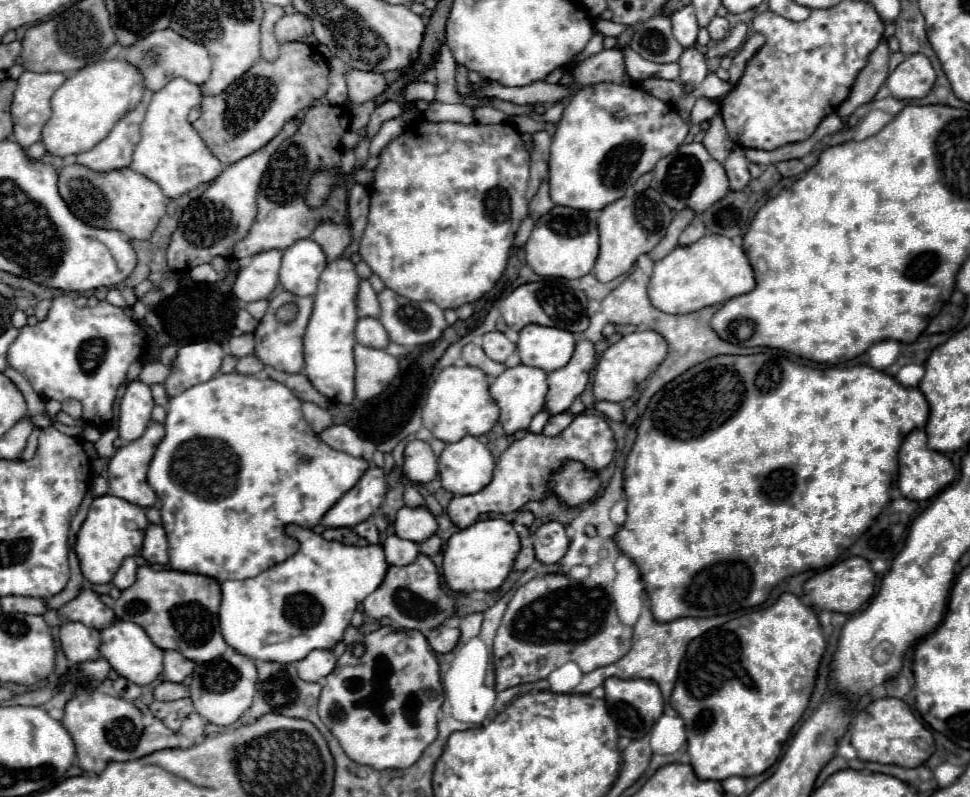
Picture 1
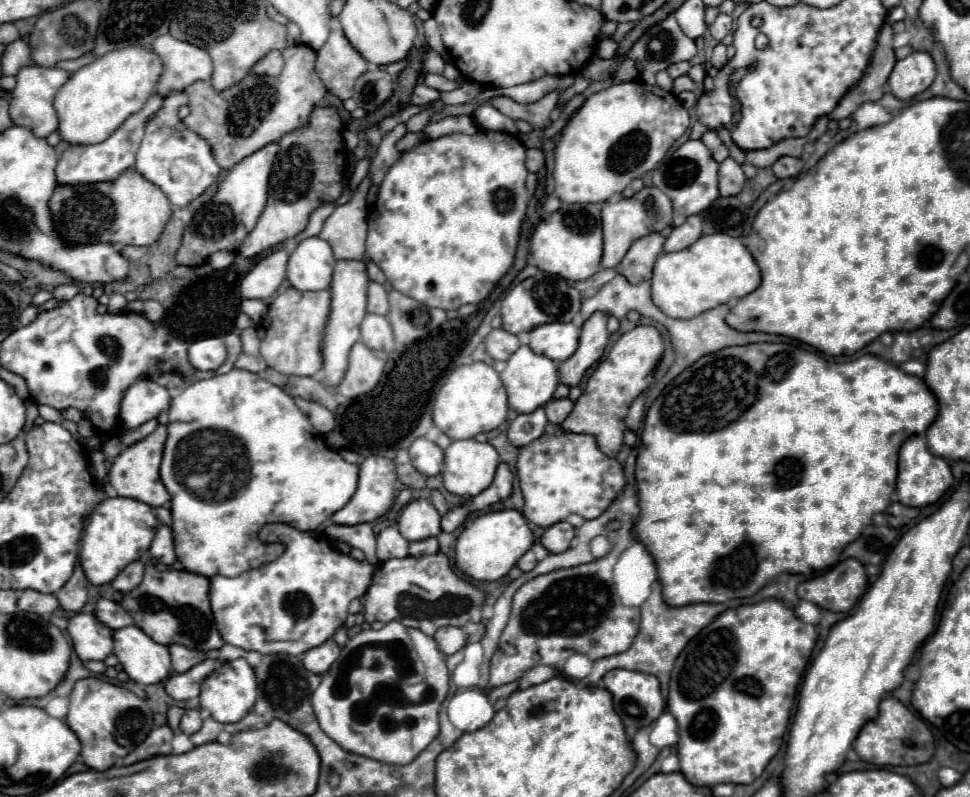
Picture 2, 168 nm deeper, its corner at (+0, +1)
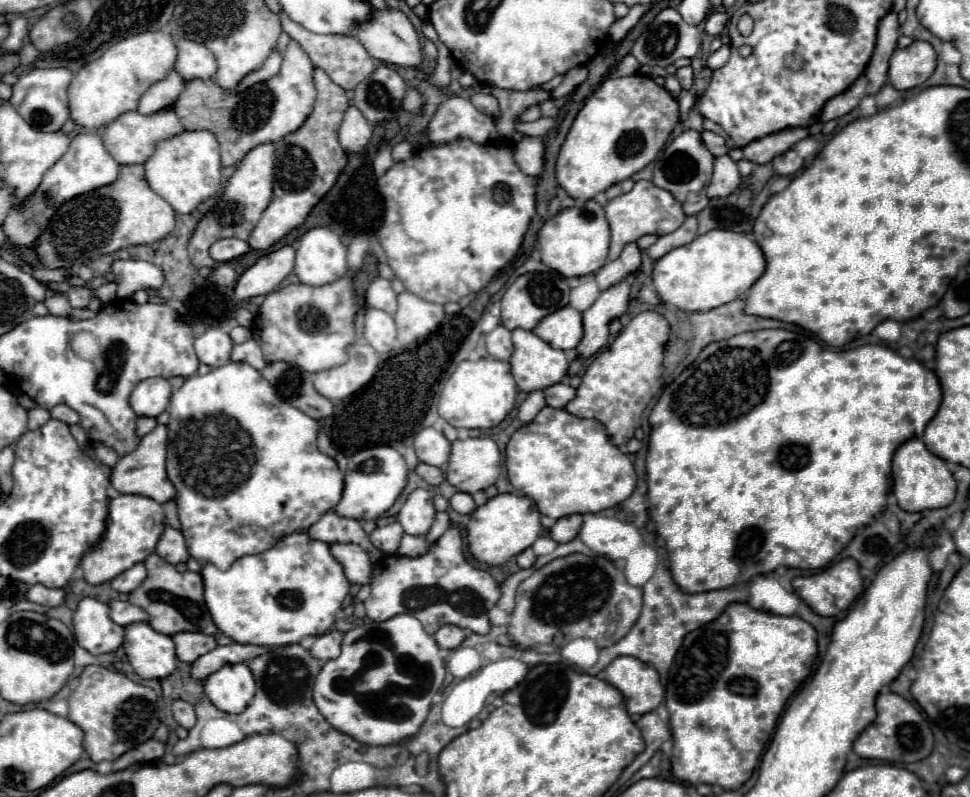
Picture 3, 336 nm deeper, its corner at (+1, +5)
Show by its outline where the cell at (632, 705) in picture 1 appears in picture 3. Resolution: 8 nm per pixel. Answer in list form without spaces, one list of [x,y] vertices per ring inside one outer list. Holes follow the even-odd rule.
[[[618,657],[604,669],[604,679],[626,697],[630,715],[654,711],[664,701],[658,671],[634,657]]]

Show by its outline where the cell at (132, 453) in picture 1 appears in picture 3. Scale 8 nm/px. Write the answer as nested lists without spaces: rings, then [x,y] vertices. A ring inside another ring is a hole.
[[[158,425],[154,431],[142,437],[136,451],[120,457],[116,467],[112,469],[112,487],[118,493],[132,493],[132,495],[144,495],[158,503],[166,503],[176,497],[176,489],[172,485],[170,493],[170,479],[166,475],[166,427]]]

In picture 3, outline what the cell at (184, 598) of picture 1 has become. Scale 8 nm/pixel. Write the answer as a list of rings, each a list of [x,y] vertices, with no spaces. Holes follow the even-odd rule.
[[[152,553],[144,561],[144,565],[148,569],[148,577],[138,589],[130,593],[128,601],[132,605],[142,607],[150,615],[152,629],[164,635],[176,635],[180,631],[202,631],[208,635],[216,635],[216,625],[204,603],[204,585],[202,585],[200,573],[192,573],[192,571],[180,573],[176,571],[174,565],[166,563],[156,553]]]

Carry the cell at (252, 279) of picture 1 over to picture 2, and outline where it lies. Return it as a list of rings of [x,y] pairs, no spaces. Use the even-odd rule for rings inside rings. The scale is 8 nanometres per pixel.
[[[277,249],[263,257],[241,281],[243,299],[269,299],[285,279],[287,253]]]

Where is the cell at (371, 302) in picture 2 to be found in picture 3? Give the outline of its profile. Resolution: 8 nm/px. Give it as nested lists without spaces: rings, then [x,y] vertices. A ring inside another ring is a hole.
[[[376,277],[368,291],[366,291],[366,305],[368,307],[376,307],[376,309],[382,309],[386,313],[396,313],[398,309],[398,303],[396,303],[396,293],[392,291],[392,285],[388,279],[382,279],[382,277]]]

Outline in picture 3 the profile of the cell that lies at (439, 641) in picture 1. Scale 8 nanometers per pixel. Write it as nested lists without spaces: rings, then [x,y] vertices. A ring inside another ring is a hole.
[[[444,625],[434,633],[434,639],[436,639],[438,647],[442,647],[442,649],[456,649],[456,647],[462,645],[466,635],[468,635],[468,631],[462,629],[462,627]]]

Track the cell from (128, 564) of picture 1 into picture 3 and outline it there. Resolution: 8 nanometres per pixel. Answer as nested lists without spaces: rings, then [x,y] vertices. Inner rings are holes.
[[[136,563],[128,571],[120,573],[116,579],[112,579],[110,585],[118,593],[130,593],[130,591],[134,591],[134,587],[138,587],[142,583],[142,579],[146,579],[146,567],[144,567],[144,563]]]

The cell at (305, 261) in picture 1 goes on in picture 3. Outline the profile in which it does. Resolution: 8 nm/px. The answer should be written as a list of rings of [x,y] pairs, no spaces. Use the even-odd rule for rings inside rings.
[[[330,227],[306,231],[296,249],[296,277],[306,285],[326,285],[348,273],[346,245]]]

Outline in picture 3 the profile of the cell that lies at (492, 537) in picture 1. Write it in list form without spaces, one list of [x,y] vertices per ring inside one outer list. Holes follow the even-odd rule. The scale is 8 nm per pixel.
[[[516,493],[496,495],[472,513],[468,523],[468,549],[482,563],[502,565],[528,549],[544,533],[540,517],[542,515],[530,497]]]

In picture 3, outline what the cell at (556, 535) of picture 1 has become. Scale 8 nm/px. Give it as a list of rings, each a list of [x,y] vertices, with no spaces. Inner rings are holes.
[[[580,513],[568,515],[568,517],[562,517],[556,521],[556,525],[550,529],[550,537],[558,543],[568,543],[568,541],[576,539],[580,527],[582,527],[582,515]]]

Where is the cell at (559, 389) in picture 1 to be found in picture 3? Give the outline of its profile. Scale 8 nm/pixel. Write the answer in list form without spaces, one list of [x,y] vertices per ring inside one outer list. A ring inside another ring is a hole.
[[[638,271],[630,273],[626,279],[622,279],[622,283],[616,283],[614,287],[602,291],[600,297],[592,303],[592,307],[588,307],[582,313],[584,337],[576,347],[580,357],[584,359],[592,357],[600,347],[606,345],[610,335],[608,325],[612,319],[618,319],[620,315],[626,313],[630,303],[630,287],[636,277],[638,277]]]

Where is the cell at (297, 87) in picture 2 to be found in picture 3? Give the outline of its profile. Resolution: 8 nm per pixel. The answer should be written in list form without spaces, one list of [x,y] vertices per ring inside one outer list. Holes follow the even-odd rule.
[[[290,41],[282,59],[282,69],[276,77],[240,93],[226,91],[210,79],[192,79],[186,83],[186,91],[176,101],[174,111],[188,131],[194,131],[196,127],[214,133],[220,143],[222,165],[238,165],[250,149],[294,133],[308,119],[316,99],[312,73],[314,65],[306,51],[296,41]]]

